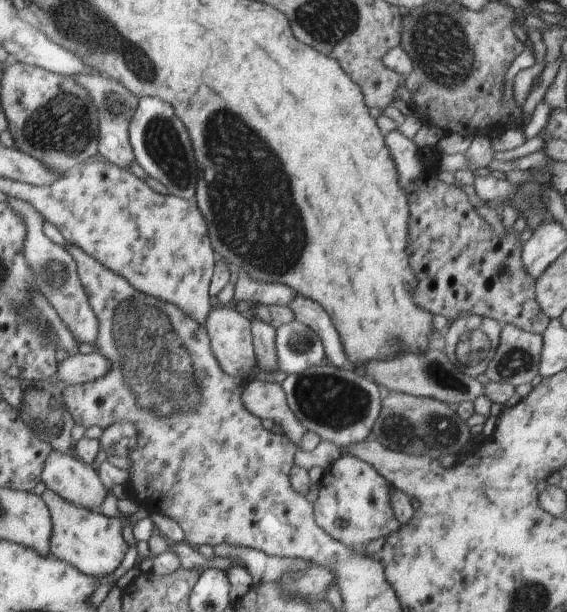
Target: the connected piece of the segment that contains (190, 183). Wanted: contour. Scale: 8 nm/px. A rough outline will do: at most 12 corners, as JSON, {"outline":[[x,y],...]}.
{"outline":[[139,97],[135,161],[169,195],[195,199],[187,128],[159,98]]}

